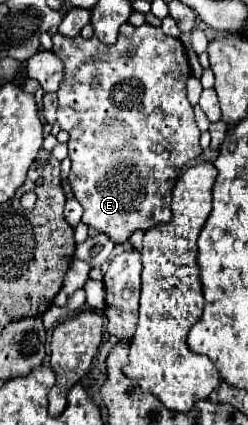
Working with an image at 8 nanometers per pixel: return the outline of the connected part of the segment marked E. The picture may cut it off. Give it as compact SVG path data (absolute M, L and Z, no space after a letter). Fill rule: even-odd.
M128 22L122 24L114 46L102 44L96 36L88 40L76 36L70 40L56 34L52 36L52 42L56 56L64 62L64 80L58 88L58 124L70 136L68 156L72 160L72 172L68 182L74 190L74 198L84 208L82 222L108 234L116 242L126 242L134 230L148 230L170 220L170 200L178 170L202 154L198 144L200 130L196 128L192 104L186 96L190 64L182 42L166 36L162 28L154 28L148 22L142 26L132 26ZM62 86L70 98L68 102L78 104L78 112L62 112ZM142 100L144 128L118 128L126 126L126 112L136 112L136 104Z

